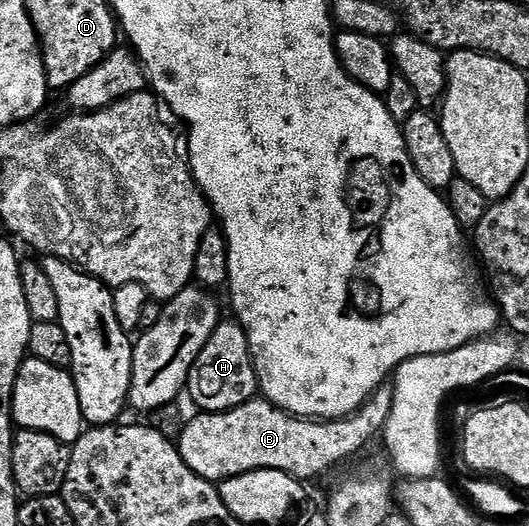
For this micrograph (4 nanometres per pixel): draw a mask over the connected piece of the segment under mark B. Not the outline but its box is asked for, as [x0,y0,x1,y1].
[177,384,393,484]

